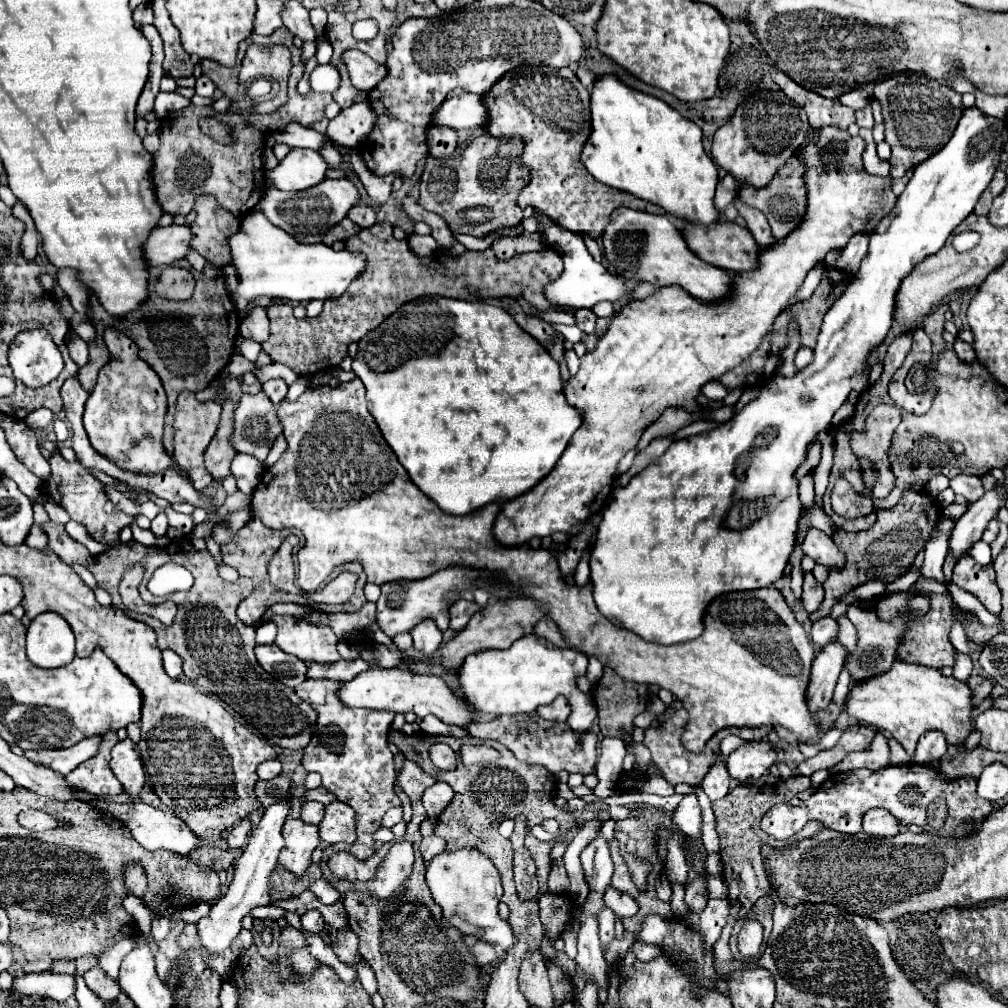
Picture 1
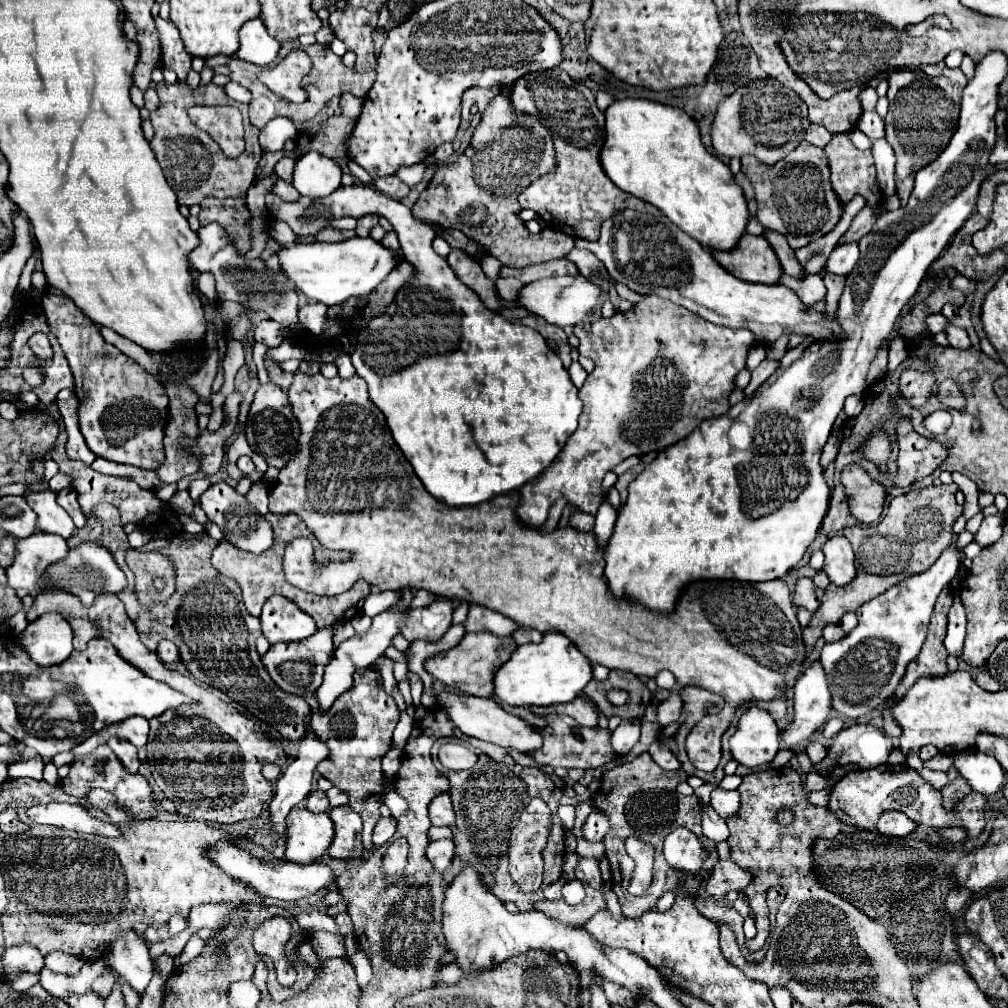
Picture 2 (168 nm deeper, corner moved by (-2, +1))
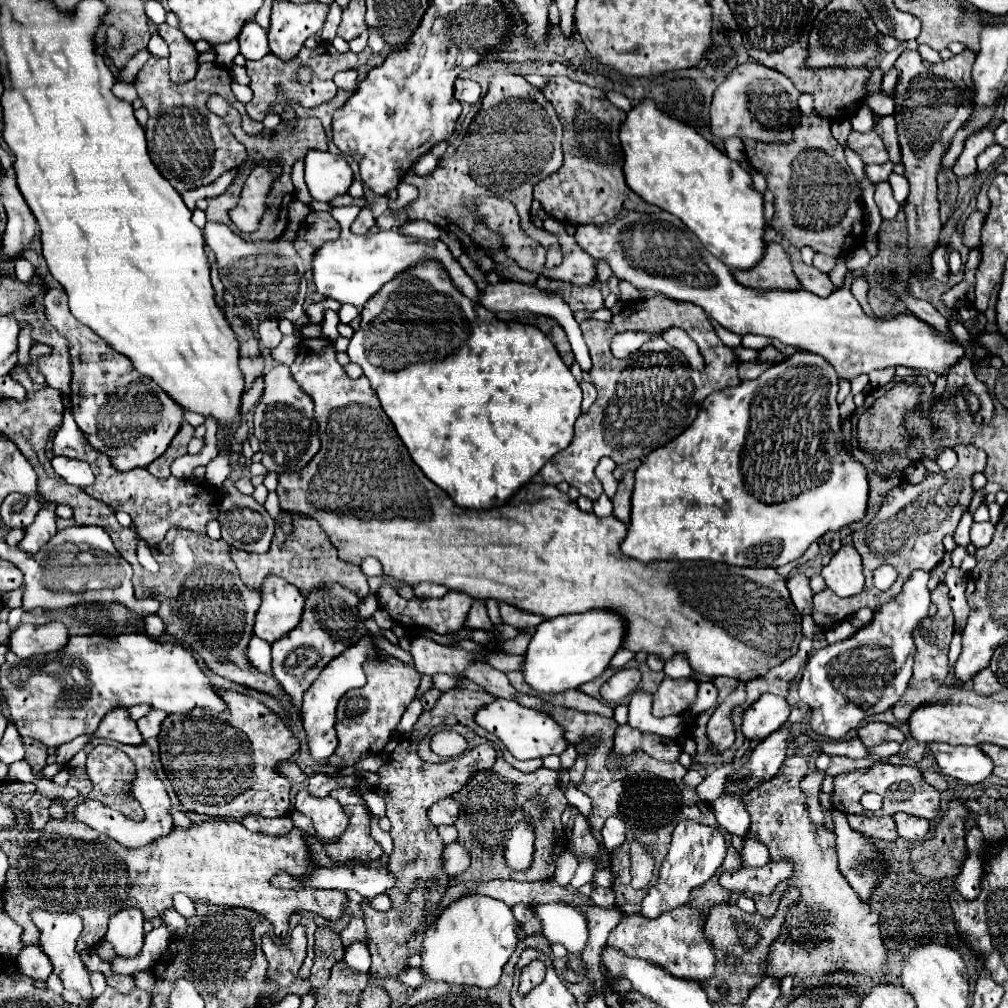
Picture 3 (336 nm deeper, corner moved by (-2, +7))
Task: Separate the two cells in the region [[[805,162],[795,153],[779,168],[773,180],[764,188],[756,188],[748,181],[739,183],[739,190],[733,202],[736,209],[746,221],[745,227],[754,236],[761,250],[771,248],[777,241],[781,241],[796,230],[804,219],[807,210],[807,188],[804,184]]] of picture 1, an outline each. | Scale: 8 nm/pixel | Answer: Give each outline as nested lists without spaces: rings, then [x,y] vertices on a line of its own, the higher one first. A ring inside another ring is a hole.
[[[797,152],[791,158],[788,158],[787,162],[779,168],[779,172],[776,172],[773,180],[764,188],[756,188],[750,185],[748,181],[739,183],[737,198],[747,206],[764,213],[764,216],[768,219],[772,235],[777,238],[777,241],[781,241],[794,232],[804,219],[807,210],[807,188],[804,184],[804,173],[805,162]]]
[[[737,197],[733,202],[740,216],[746,221],[745,227],[750,230],[761,250],[771,248],[772,245],[776,244],[777,238],[772,235],[768,219],[766,219],[763,212],[747,206]]]

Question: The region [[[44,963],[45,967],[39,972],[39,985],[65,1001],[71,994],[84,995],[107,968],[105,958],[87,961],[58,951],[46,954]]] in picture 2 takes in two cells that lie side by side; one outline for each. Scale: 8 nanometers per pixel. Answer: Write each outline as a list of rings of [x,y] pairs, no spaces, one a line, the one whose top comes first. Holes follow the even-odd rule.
[[[51,951],[44,956],[45,967],[57,972],[69,972],[69,974],[75,974],[75,972],[80,971],[80,968],[84,966],[84,962],[85,959],[83,958],[58,951]]]
[[[105,958],[95,961],[85,960],[84,966],[75,974],[57,972],[49,967],[44,967],[39,972],[39,985],[46,989],[50,995],[66,1001],[71,994],[84,995],[105,968],[107,968]]]

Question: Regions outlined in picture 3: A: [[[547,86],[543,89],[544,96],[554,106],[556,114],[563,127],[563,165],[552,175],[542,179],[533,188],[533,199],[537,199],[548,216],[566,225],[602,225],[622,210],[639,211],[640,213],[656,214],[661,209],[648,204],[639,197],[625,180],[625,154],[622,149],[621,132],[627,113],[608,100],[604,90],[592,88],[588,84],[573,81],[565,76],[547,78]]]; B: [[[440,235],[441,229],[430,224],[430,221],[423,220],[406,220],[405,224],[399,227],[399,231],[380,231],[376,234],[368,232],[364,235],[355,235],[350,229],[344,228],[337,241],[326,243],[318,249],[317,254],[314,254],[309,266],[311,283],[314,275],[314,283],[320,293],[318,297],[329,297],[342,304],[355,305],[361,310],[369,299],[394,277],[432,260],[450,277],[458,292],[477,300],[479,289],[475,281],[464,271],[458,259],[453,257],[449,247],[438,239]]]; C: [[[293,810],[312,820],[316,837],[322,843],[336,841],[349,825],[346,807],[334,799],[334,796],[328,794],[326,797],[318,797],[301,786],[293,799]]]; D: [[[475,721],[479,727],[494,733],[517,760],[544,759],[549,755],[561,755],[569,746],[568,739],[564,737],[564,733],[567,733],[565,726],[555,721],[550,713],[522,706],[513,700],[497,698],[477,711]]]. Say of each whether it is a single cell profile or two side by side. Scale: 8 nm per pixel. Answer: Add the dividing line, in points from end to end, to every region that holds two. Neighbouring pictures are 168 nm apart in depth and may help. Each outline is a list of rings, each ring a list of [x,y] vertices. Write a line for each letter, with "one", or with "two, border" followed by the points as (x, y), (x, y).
A: one
B: two, border (398, 231), (421, 238), (437, 239)
C: one
D: one

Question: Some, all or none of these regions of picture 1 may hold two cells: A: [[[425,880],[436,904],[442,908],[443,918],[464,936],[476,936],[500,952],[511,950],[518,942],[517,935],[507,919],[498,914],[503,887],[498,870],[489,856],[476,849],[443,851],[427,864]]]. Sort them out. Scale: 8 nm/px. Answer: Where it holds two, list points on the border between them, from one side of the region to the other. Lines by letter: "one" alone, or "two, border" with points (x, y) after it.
A: one

